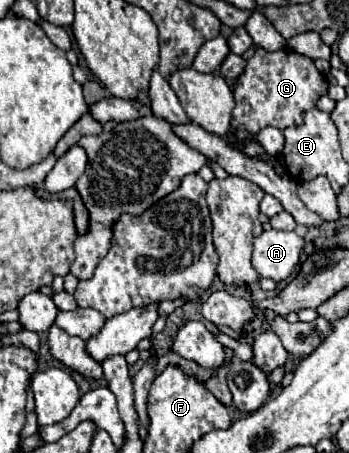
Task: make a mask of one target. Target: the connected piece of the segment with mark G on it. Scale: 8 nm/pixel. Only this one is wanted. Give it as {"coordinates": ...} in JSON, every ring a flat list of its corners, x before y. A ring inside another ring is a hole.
{"coordinates":[[257,48,255,54,247,60,245,72,237,78,233,88,235,108,231,128,241,128,257,134,265,126,275,126,279,130,285,130,289,126,301,126,303,114,315,108,317,98,323,94,327,94,327,80,315,68,313,60,293,50,267,52,263,48]]}

